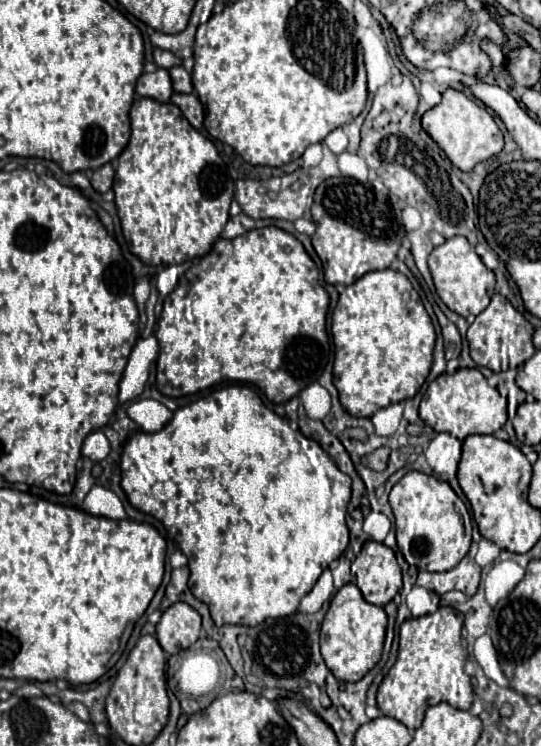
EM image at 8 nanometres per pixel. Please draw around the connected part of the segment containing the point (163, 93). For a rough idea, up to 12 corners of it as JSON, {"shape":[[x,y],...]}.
{"shape":[[157,68],[141,74],[137,94],[169,102],[173,94],[169,72]]}

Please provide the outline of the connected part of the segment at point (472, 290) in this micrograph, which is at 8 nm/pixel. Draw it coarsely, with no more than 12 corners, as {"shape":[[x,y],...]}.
{"shape":[[455,236],[429,256],[435,290],[469,324],[495,294],[495,274]]}

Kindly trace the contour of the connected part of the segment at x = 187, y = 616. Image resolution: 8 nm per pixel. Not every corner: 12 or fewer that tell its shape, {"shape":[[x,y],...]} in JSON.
{"shape":[[185,602],[157,624],[167,654],[197,642],[201,616]]}

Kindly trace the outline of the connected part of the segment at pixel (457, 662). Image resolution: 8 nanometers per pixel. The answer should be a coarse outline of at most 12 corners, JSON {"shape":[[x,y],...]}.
{"shape":[[463,614],[401,624],[377,706],[417,730],[429,706],[471,708]]}

